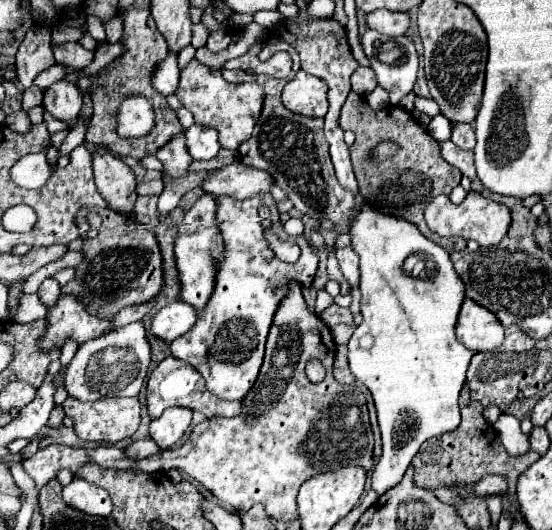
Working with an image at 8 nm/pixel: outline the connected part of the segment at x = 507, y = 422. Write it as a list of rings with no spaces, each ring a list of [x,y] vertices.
[[[502,413],[494,423],[494,429],[510,455],[524,455],[530,449],[530,437],[520,431],[520,421],[508,413]]]

